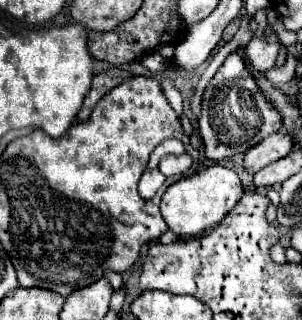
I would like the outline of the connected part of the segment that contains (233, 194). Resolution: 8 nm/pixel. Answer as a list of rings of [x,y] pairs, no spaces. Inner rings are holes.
[[[212,165],[200,173],[194,173],[170,185],[162,195],[160,211],[164,221],[176,235],[194,237],[216,227],[224,219],[224,215],[238,203],[242,195],[244,195],[244,189],[242,189],[240,177],[224,165]]]

